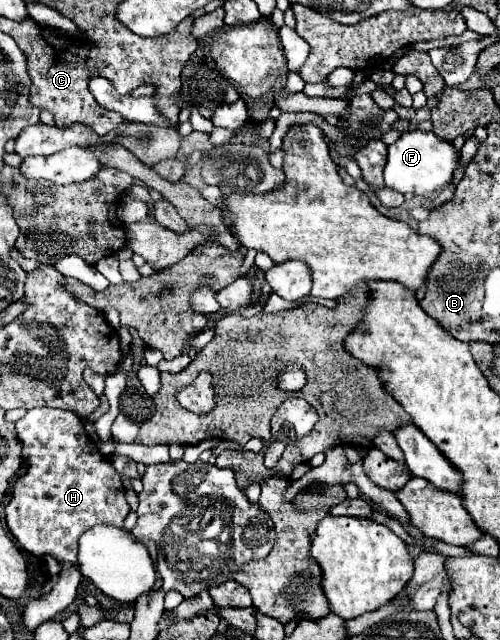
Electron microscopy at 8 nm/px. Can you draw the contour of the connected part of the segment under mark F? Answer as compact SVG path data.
M405 132L401 138L389 146L387 166L383 170L385 184L401 194L415 194L415 196L429 196L455 180L455 174L467 168L461 162L461 150L457 150L449 140L439 138L433 132Z

